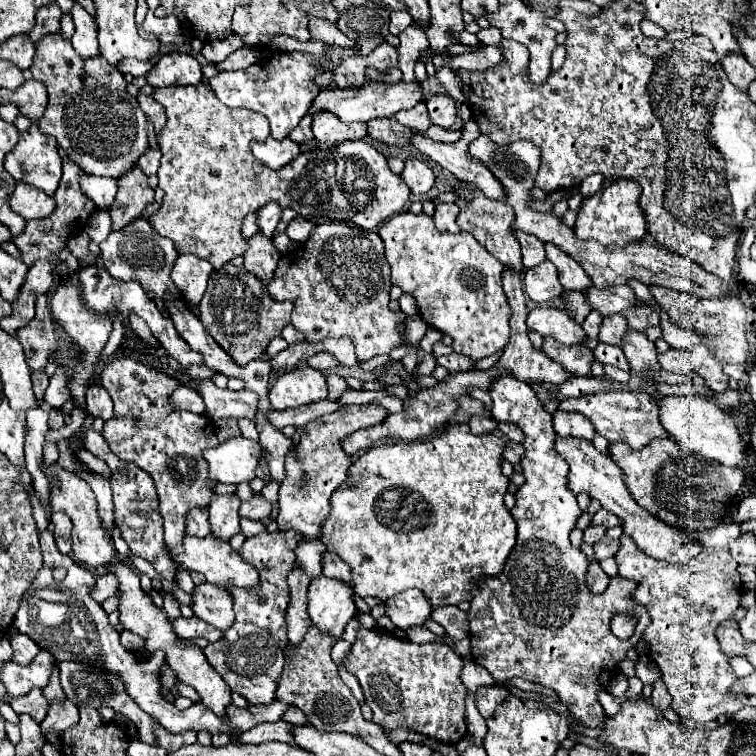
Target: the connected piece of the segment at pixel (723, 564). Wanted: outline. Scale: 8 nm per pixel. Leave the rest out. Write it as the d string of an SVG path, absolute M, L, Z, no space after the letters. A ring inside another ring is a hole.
M723 522L715 528L711 528L709 534L703 534L703 536L699 534L701 546L703 546L701 554L697 554L695 558L691 558L687 562L677 562L677 564L669 564L665 560L655 560L655 558L643 554L627 534L623 534L619 538L621 548L615 554L619 574L623 578L637 582L637 590L633 592L633 598L649 610L651 624L647 626L643 640L647 642L651 658L657 662L657 666L663 674L663 682L667 684L669 694L673 696L671 708L675 712L679 712L683 718L695 720L699 726L715 720L721 714L731 716L737 710L741 710L743 706L747 706L745 694L731 694L731 686L737 682L737 674L733 672L727 656L721 652L719 642L715 638L715 630L717 630L719 622L733 618L735 610L739 608L741 578L735 570L737 562L729 554L729 542L733 542L739 534L741 534L739 526L735 526L733 522Z

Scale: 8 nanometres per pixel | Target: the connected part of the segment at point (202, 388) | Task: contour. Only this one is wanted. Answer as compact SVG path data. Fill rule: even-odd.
M201 380L199 382L199 392L205 400L207 412L213 420L219 418L247 418L255 422L255 414L257 414L257 406L259 406L259 396L251 390L221 390L217 388L211 380Z

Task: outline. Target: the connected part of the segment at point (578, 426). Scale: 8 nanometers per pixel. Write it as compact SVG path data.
M555 412L553 422L555 422L555 432L559 436L575 436L575 438L583 438L587 442L591 442L595 436L595 428L591 426L591 422L587 422L587 418L583 418L583 414Z

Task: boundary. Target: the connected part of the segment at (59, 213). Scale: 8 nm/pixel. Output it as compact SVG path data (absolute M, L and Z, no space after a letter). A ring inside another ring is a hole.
M65 158L63 160L63 178L55 192L55 200L57 200L55 214L51 214L51 218L45 218L45 220L31 220L27 224L27 230L19 238L13 238L15 246L21 252L21 260L27 266L33 266L33 262L39 258L47 258L47 260L57 258L59 252L65 248L67 238L71 234L75 234L77 230L81 230L83 224L87 222L89 214L95 210L95 204L89 198L83 198L83 194L79 190L79 174L81 174L81 168L75 162L71 162L69 158Z

